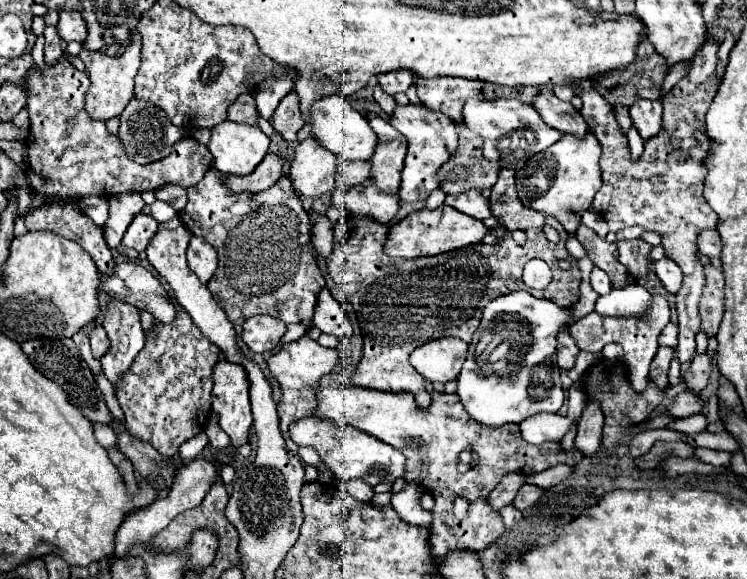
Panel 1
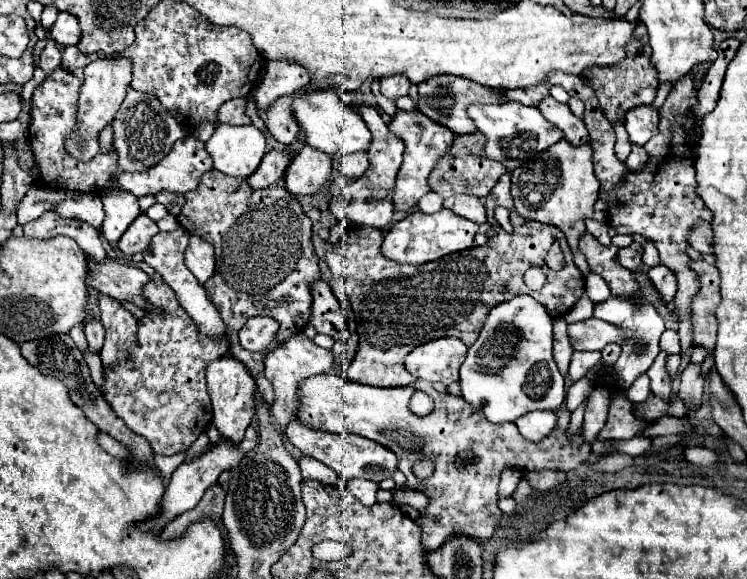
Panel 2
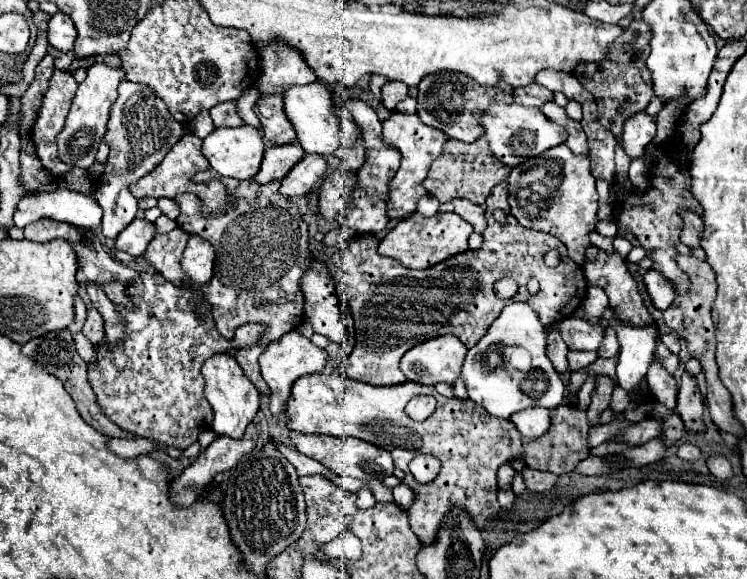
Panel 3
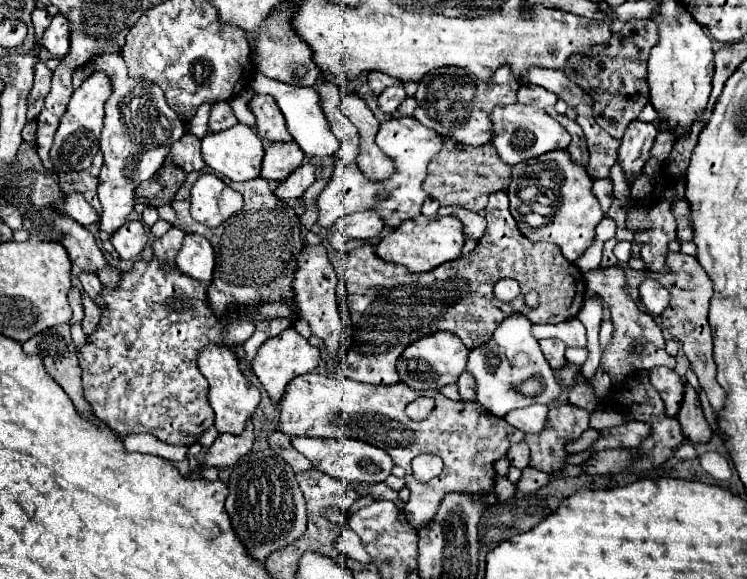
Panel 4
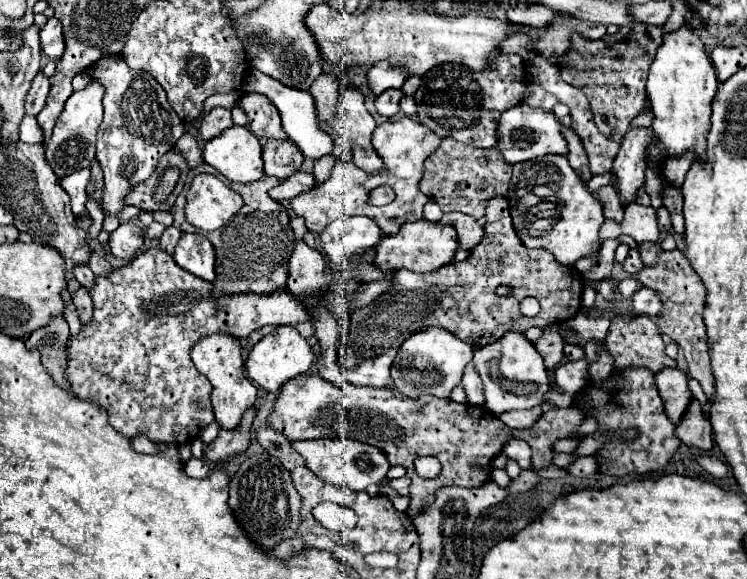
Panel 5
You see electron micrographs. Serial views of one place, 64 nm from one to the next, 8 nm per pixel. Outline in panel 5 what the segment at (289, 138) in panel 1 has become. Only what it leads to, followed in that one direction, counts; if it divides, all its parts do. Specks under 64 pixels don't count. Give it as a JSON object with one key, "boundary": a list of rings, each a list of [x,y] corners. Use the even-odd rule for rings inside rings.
{"boundary":[[[244,94],[238,102],[238,106],[248,116],[248,126],[254,136],[258,138],[288,138],[280,124],[280,114],[276,112],[276,106],[260,94]]]}

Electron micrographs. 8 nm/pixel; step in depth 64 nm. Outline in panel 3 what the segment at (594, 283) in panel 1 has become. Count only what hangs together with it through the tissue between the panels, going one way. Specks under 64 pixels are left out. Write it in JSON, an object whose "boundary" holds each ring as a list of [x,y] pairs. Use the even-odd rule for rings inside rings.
{"boundary":[[[590,286],[586,300],[584,300],[584,314],[586,314],[584,320],[590,322],[592,326],[596,326],[602,320],[602,312],[606,306],[608,306],[608,298],[604,296],[604,290]]]}

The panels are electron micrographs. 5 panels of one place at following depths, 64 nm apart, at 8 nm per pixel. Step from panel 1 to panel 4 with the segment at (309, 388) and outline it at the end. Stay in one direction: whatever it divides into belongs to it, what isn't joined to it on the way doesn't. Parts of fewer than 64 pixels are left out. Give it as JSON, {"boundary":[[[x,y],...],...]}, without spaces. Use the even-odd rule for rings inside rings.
{"boundary":[[[292,326],[286,328],[280,336],[276,338],[268,338],[256,352],[254,360],[252,360],[252,372],[256,374],[256,378],[260,380],[260,384],[266,388],[266,392],[270,394],[272,402],[278,404],[282,394],[284,394],[284,388],[290,380],[294,380],[296,376],[300,374],[306,374],[310,370],[314,370],[320,362],[320,350],[310,346],[306,338],[302,338]]]}

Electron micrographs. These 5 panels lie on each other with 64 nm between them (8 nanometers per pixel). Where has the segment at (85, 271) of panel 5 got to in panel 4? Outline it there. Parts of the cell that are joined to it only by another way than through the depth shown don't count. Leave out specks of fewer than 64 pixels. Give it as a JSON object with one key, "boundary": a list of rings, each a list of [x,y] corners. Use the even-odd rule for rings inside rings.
{"boundary":[[[80,272],[80,282],[82,282],[82,288],[84,288],[84,292],[88,292],[90,296],[92,296],[92,300],[96,300],[96,304],[98,306],[102,306],[102,300],[100,300],[100,288],[102,288],[102,284],[100,284],[100,280],[98,280],[98,276],[94,274],[94,272]]]}

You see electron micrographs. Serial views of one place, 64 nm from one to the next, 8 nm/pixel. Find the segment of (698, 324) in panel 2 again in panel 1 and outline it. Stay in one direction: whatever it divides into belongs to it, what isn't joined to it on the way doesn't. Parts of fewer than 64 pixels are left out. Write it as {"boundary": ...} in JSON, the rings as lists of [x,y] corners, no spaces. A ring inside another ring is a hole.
{"boundary":[[[708,266],[704,270],[706,284],[704,294],[700,298],[700,332],[704,332],[708,338],[718,334],[718,326],[722,320],[722,306],[724,306],[724,276],[714,266]]]}

